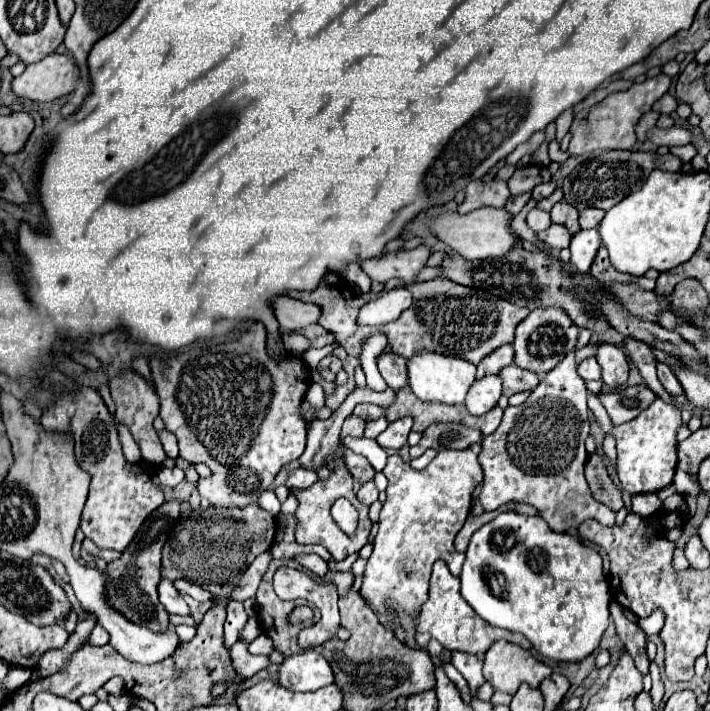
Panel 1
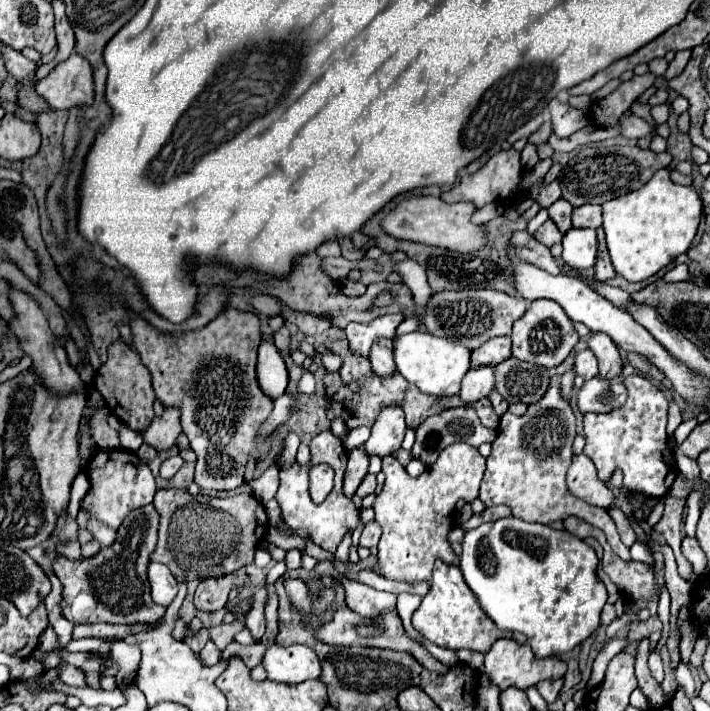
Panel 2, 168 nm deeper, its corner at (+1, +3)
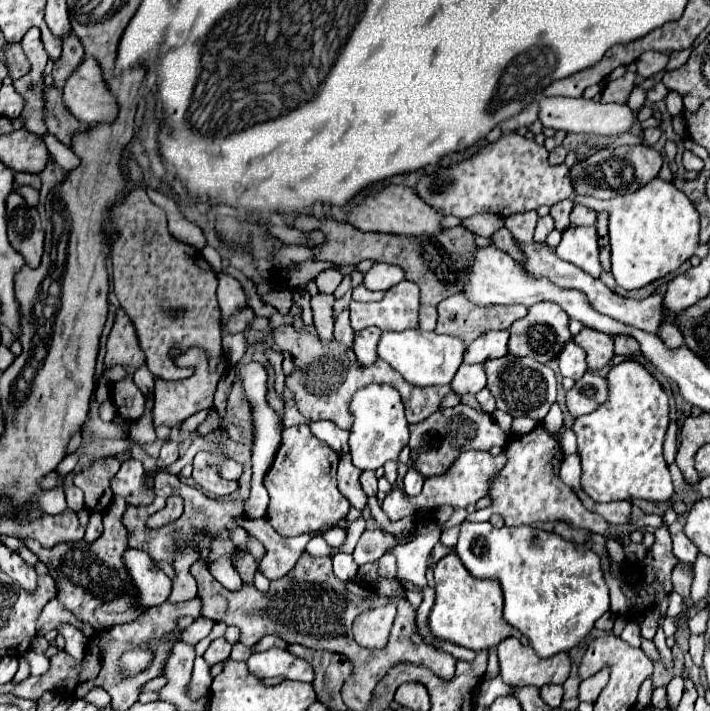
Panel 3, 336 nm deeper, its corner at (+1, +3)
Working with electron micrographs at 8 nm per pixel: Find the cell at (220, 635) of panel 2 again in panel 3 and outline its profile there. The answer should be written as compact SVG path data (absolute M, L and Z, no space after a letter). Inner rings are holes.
M217 638L211 642L211 646L207 648L207 652L203 654L203 658L213 666L217 662L223 662L229 658L229 652L231 652L231 644L225 640L225 638Z

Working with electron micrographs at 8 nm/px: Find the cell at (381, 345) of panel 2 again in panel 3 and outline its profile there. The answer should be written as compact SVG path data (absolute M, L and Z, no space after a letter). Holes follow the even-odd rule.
M365 328L361 332L355 332L355 356L363 366L371 366L375 364L375 360L379 358L377 354L377 344L381 338L381 330L379 328Z

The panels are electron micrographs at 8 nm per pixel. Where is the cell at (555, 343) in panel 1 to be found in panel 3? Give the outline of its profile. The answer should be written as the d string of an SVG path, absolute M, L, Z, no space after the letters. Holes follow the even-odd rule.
M539 302L533 304L527 312L527 316L515 320L509 328L511 338L509 338L509 352L513 356L529 356L535 358L541 364L547 364L549 360L557 358L563 350L563 346L569 344L569 340L573 340L571 332L569 332L569 316L563 314L561 306L555 306L553 302Z

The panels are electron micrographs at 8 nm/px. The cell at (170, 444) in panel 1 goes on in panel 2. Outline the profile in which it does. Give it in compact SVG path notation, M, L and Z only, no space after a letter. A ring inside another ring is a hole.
M169 406L163 410L161 416L155 416L147 430L143 432L143 440L157 450L169 450L175 446L177 436L181 434L181 420L179 410Z

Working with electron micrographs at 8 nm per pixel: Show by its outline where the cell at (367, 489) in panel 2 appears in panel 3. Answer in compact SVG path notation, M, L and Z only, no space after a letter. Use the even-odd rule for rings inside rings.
M363 472L361 474L361 486L363 486L363 492L367 496L375 496L377 494L377 476L375 476L375 472Z

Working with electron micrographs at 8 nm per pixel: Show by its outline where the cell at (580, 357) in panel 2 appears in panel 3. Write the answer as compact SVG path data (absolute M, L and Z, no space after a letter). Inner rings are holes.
M569 342L563 352L559 354L559 370L563 376L569 376L573 380L583 378L583 374L589 370L585 360L585 350L579 348L575 342Z

